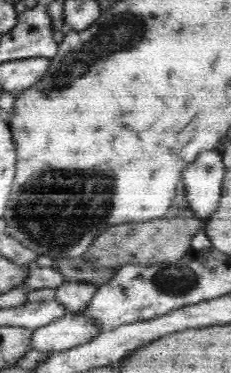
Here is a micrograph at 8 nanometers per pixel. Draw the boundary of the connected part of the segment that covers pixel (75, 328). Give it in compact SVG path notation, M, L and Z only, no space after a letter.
M67 313L48 325L42 325L32 333L32 349L45 352L66 351L94 339L100 328L86 316Z

